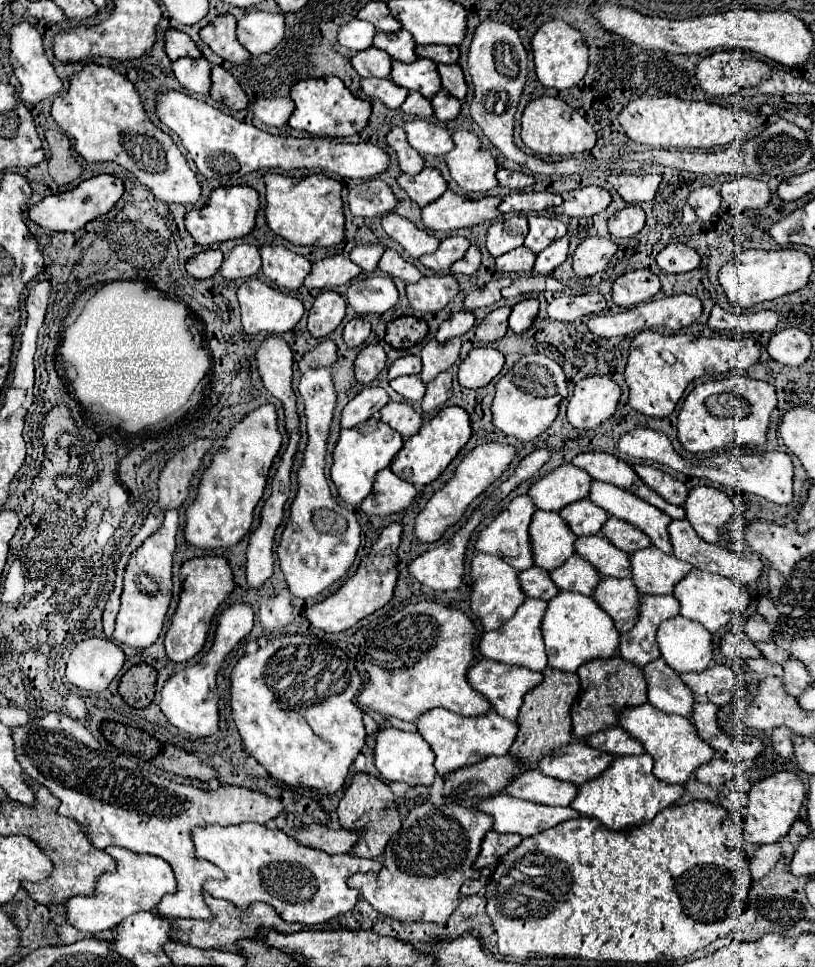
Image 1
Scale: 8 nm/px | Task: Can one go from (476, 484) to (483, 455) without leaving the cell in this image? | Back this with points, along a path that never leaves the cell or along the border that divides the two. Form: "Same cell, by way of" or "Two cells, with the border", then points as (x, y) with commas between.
Same cell, by way of (476, 470)

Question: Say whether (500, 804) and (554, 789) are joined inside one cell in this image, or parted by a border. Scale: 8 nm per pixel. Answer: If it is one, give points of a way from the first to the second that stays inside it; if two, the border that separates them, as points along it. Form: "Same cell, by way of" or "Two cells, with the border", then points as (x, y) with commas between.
Two cells, with the border (506, 792), (510, 796), (526, 799), (529, 801), (535, 801), (535, 803), (540, 803), (541, 805), (571, 806)

